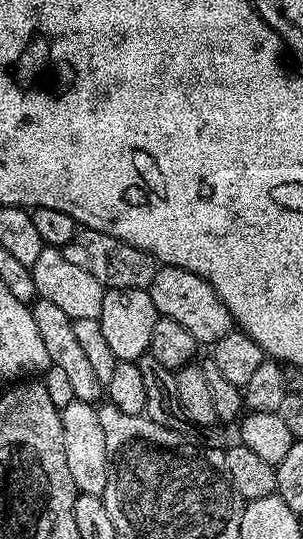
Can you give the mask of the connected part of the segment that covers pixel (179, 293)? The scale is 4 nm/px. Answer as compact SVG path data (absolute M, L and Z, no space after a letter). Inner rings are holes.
M161 265L147 291L150 300L154 300L157 315L182 324L182 328L186 328L186 332L194 336L197 344L211 344L222 340L222 336L226 336L234 328L232 314L218 292L214 292L206 279L194 272L186 272L186 268Z

